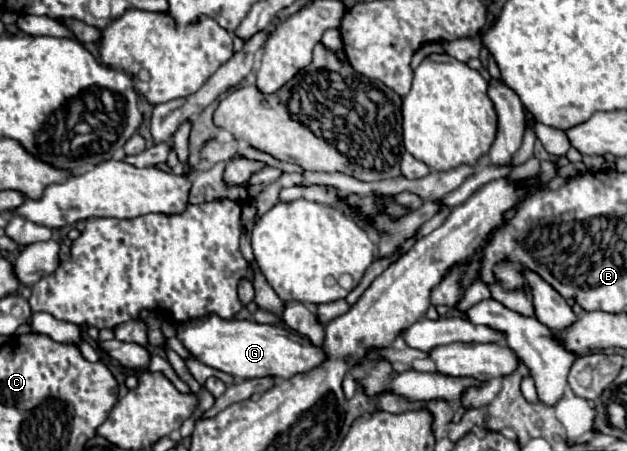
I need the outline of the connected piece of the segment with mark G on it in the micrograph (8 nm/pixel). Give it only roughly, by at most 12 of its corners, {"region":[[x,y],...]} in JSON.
{"region":[[218,315],[178,325],[204,365],[292,379],[328,359],[284,325]]}

